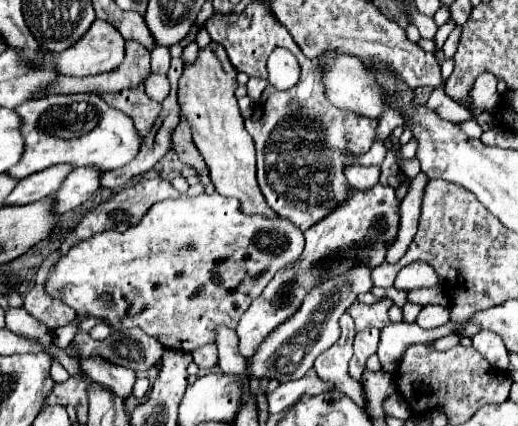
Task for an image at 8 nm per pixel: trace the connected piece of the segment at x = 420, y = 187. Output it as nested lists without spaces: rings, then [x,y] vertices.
[[[418,173],[414,179],[414,191],[408,191],[406,195],[406,203],[402,203],[400,207],[400,229],[398,229],[398,239],[396,243],[390,247],[390,251],[386,253],[386,261],[388,263],[396,263],[400,261],[400,257],[406,253],[408,245],[412,243],[414,235],[416,235],[416,227],[418,227],[418,215],[420,215],[420,203],[422,203],[422,193],[424,193],[424,185],[428,183],[428,177],[424,173]]]

